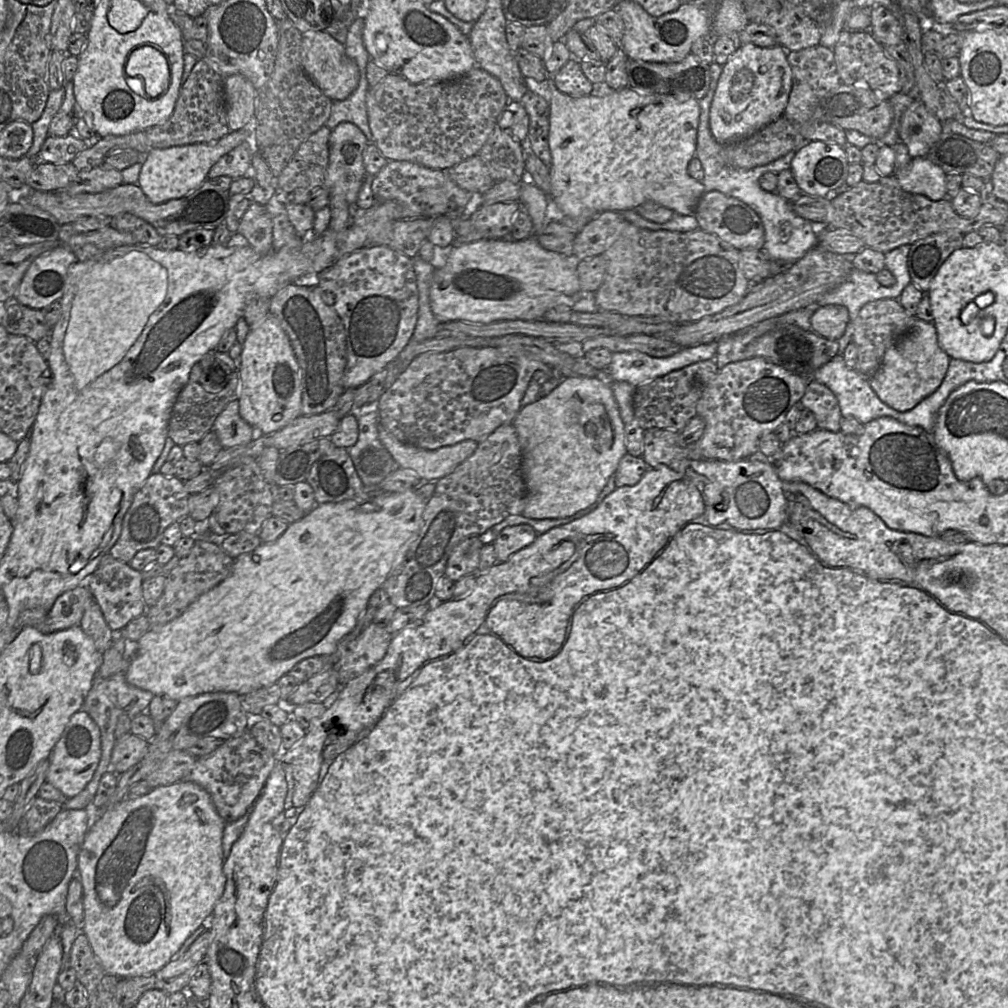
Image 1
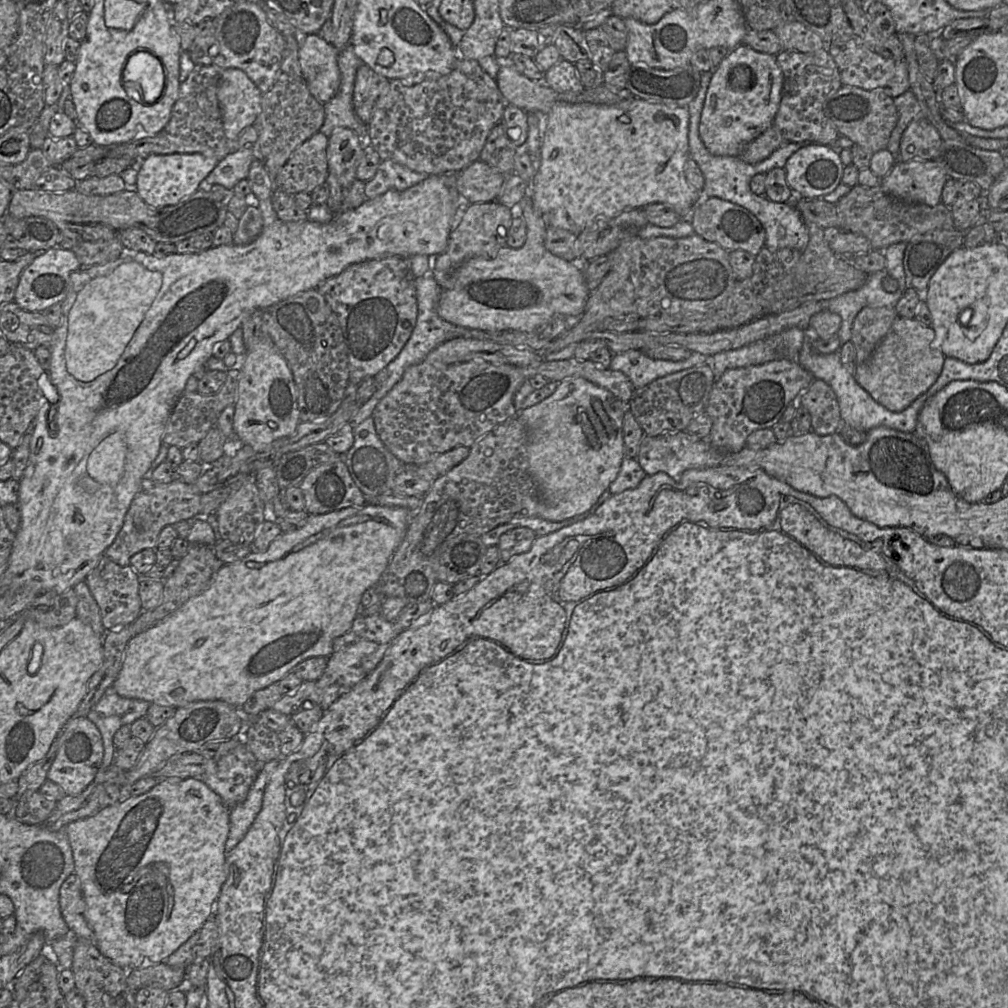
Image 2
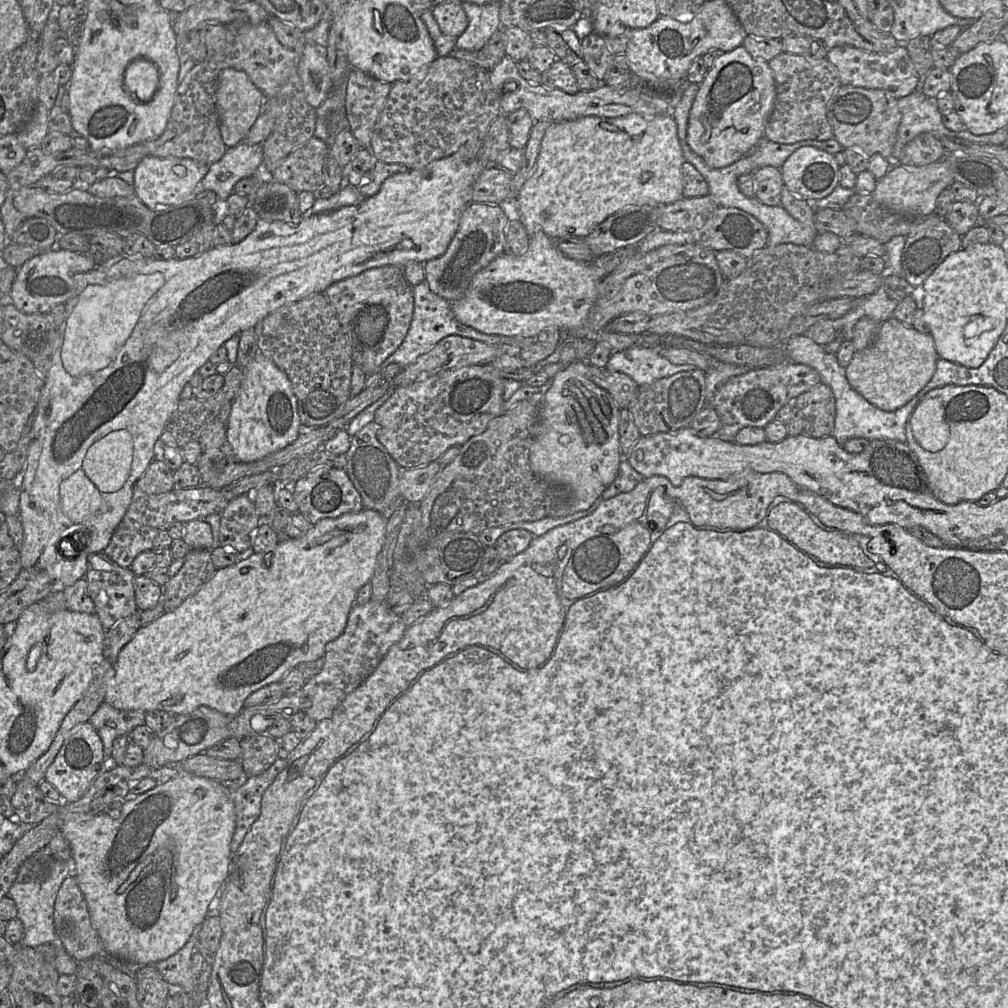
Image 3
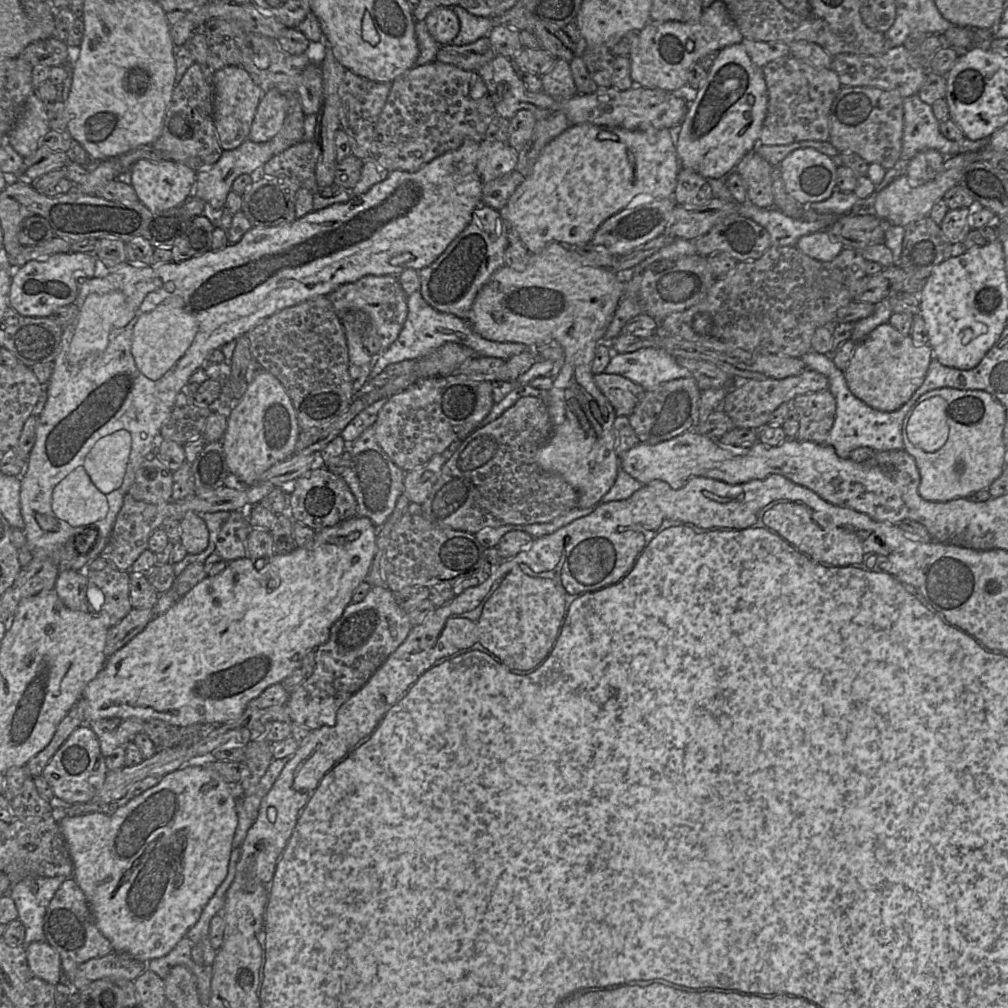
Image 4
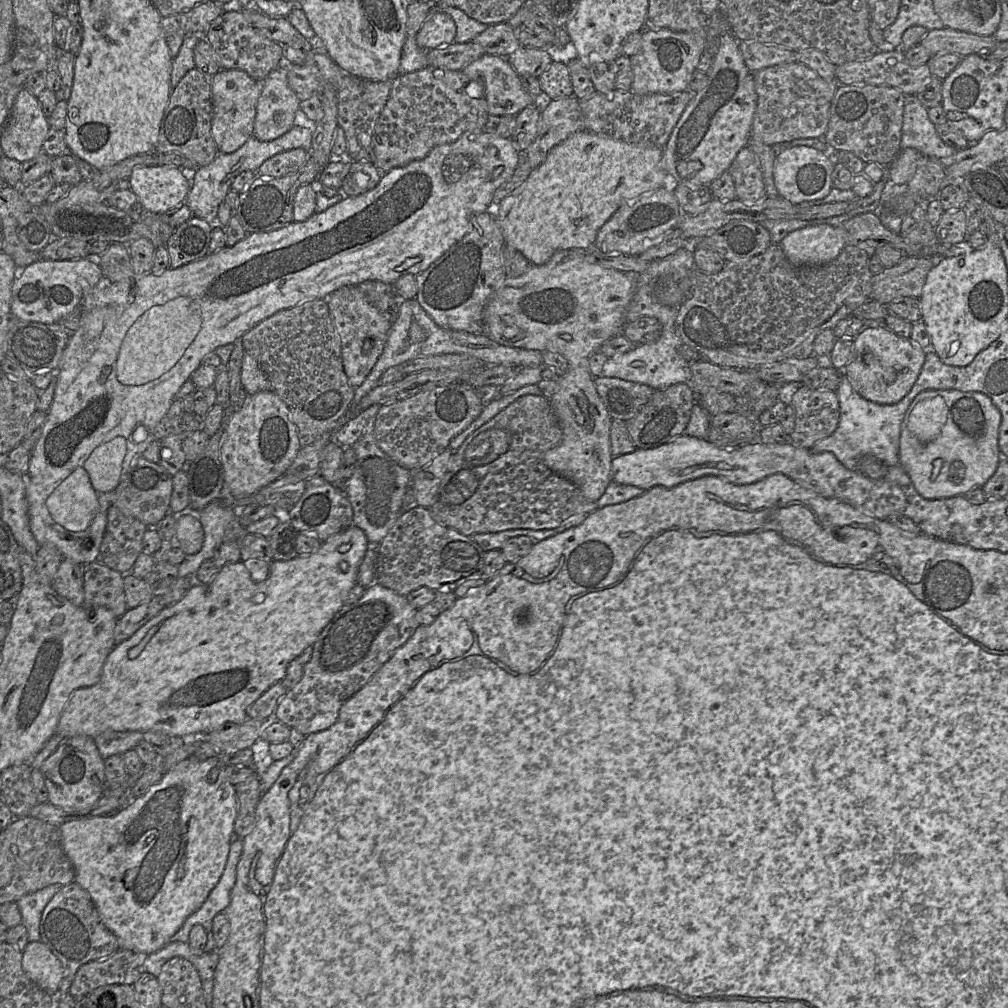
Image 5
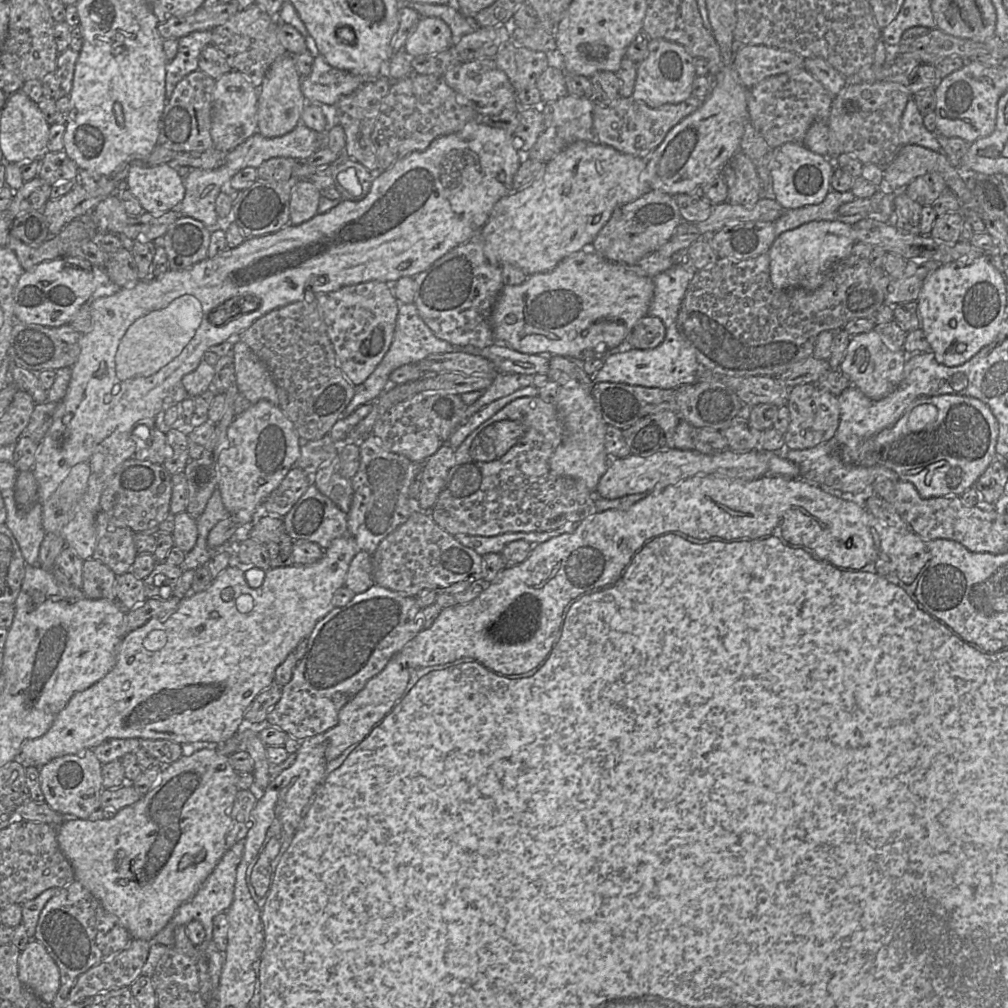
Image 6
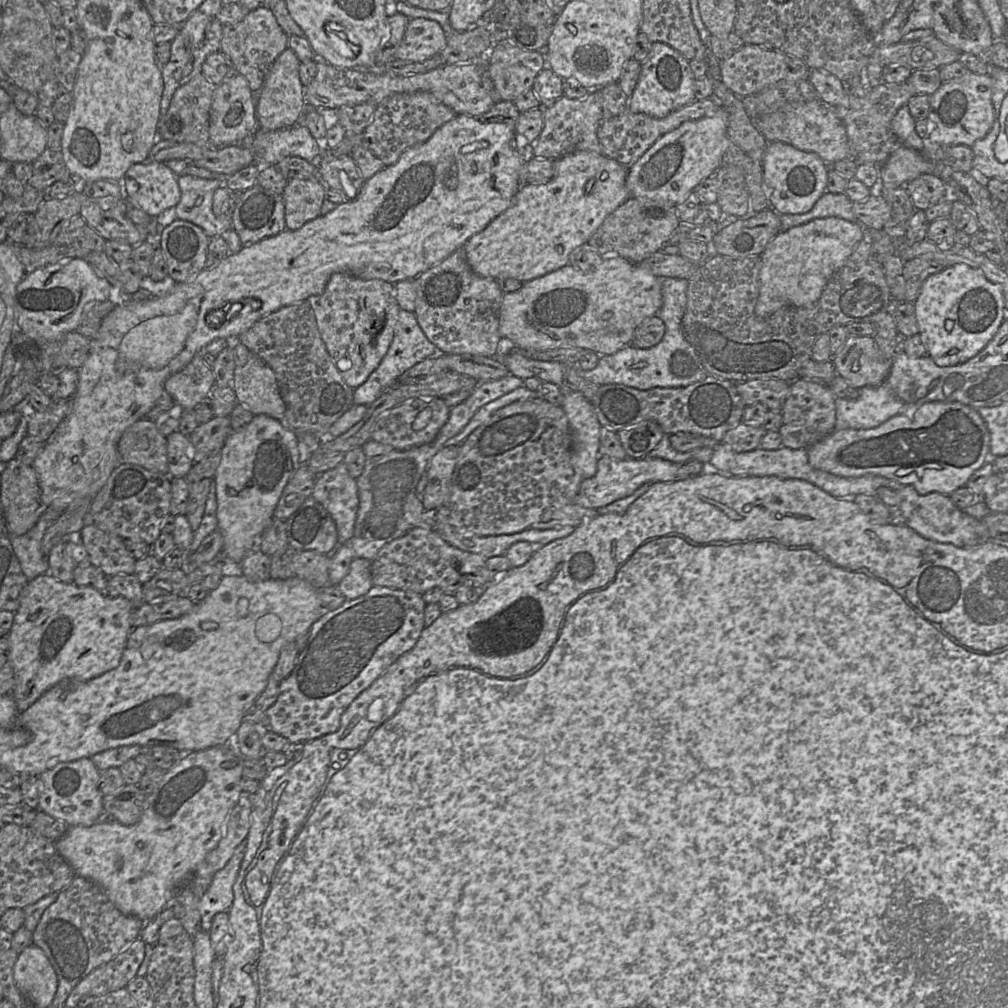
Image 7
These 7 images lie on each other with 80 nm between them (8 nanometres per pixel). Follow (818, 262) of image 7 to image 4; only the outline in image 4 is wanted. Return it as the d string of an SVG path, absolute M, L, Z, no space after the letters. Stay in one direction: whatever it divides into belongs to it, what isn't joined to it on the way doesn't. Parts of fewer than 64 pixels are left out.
M827 230L804 235L795 246L802 253L820 261L833 260L844 248L844 245Z

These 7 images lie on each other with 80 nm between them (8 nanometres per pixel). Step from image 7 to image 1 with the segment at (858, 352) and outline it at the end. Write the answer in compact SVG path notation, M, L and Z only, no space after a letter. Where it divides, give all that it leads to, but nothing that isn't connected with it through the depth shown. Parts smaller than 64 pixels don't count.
M914 318L910 329L884 354L869 383L878 398L898 412L907 412L933 394L943 382L951 358L940 348L932 323Z

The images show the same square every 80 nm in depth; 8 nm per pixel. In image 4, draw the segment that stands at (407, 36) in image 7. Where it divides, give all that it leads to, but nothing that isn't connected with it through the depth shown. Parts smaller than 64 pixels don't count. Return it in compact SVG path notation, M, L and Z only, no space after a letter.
M440 6L425 19L428 32L441 46L451 44L460 30L460 21L453 8Z

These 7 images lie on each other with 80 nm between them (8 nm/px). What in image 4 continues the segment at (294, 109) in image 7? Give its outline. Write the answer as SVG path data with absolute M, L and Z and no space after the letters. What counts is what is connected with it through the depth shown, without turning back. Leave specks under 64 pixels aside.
M276 89L264 92L252 123L249 139L253 142L271 141L282 129L287 111L286 95Z

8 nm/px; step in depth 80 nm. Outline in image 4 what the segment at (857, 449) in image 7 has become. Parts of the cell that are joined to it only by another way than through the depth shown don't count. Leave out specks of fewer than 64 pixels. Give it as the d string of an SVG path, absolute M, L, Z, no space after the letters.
M943 387L928 391L928 394L926 398L918 399L902 424L904 450L914 458L920 474L919 495L927 501L948 502L988 489L1006 464L1007 449L1003 441L1005 407L983 390Z

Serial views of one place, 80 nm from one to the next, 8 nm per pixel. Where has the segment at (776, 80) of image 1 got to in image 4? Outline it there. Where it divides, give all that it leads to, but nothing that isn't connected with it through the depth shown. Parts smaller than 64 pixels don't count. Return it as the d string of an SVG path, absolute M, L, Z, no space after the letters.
M734 44L719 51L706 78L700 84L695 99L688 105L680 125L675 149L681 167L689 168L703 178L720 178L735 169L736 164L758 145L766 116L768 92L762 68L755 66L743 45Z

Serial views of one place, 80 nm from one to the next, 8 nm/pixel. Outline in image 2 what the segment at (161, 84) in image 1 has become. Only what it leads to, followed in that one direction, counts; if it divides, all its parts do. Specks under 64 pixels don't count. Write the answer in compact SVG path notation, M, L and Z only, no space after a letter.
M136 51L123 68L122 81L123 87L126 81L135 93L140 92L142 102L153 104L164 92L165 74L162 63L148 51Z

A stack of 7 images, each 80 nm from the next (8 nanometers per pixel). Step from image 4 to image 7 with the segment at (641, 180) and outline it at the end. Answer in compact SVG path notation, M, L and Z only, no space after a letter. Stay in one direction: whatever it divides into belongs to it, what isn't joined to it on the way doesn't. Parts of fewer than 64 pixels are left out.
M578 151L554 160L554 176L549 182L545 184L521 185L512 205L493 219L483 230L474 234L467 240L467 242L463 245L463 249L469 266L475 273L485 278L493 278L495 280L515 278L521 282L527 282L561 268L568 263L571 253L576 248L588 243L589 239L602 225L604 220L630 198L629 191L626 187L627 172L628 168L616 160L605 156L603 153L596 153L592 151Z

